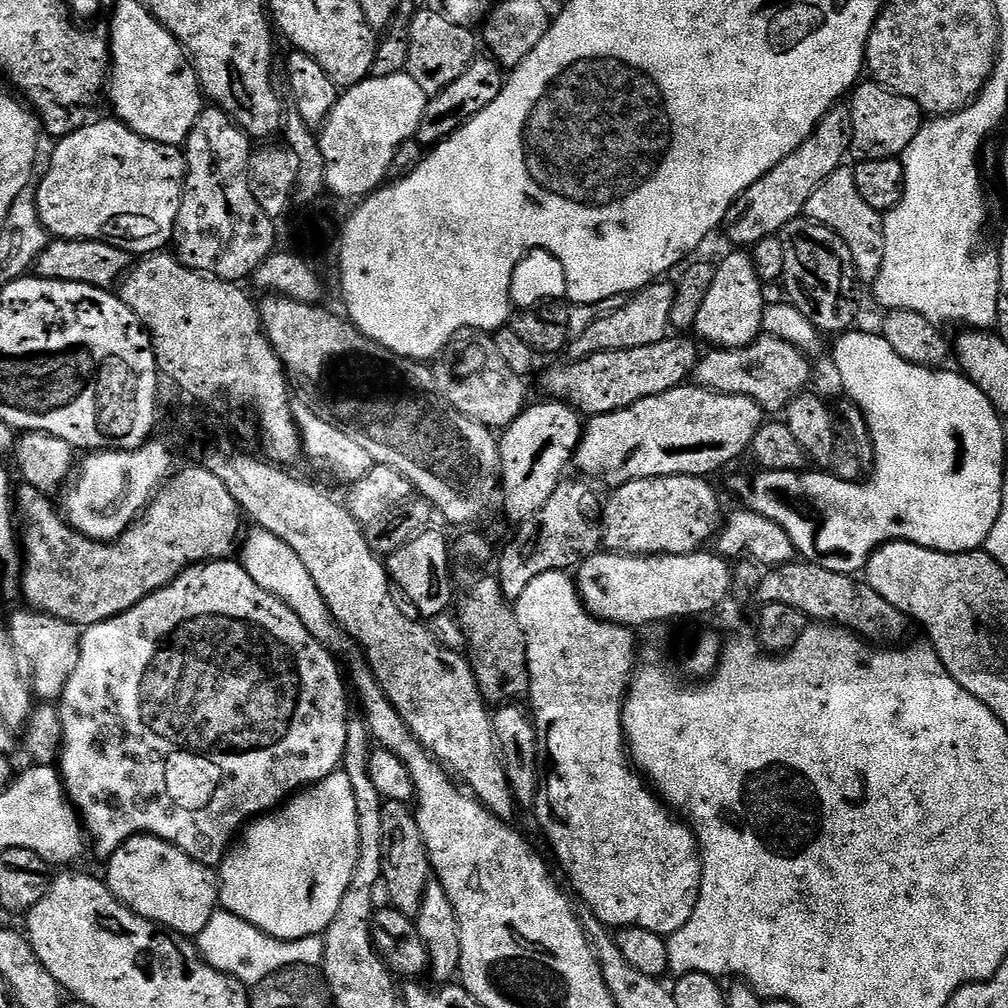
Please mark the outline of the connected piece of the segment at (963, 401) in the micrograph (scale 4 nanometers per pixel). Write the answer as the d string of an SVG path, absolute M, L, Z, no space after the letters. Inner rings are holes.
M849 330L837 339L840 341L837 342L832 356L836 359L836 372L840 375L840 380L844 383L849 398L852 399L849 401L860 409L864 421L868 423L868 432L872 436L874 449L874 465L876 464L872 477L863 482L836 480L828 488L829 477L827 475L825 475L826 477L815 476L814 473L808 472L809 470L799 472L766 472L760 470L757 471L757 476L749 484L744 484L740 488L745 502L748 503L745 504L747 511L762 514L762 518L770 518L770 522L778 522L778 526L782 526L782 530L786 530L786 534L790 534L790 542L794 542L797 553L808 563L818 566L829 566L830 564L830 558L828 558L828 500L830 503L836 504L836 516L840 519L840 536L844 539L844 544L848 547L848 556L852 560L867 561L868 557L880 545L886 544L890 540L905 540L911 544L917 544L923 548L933 548L939 552L974 552L983 549L987 545L990 530L994 530L994 522L1002 510L1002 498L1006 494L1006 488L1004 488L1005 421L990 402L990 398L986 398L986 394L982 394L982 390L978 390L978 386L974 386L974 382L970 382L968 377L959 371L944 372L945 370L923 368L917 364L911 364L906 362L906 358L898 355L894 346L890 346L890 342L886 342L884 335L876 333L875 336L872 332L856 331Z

